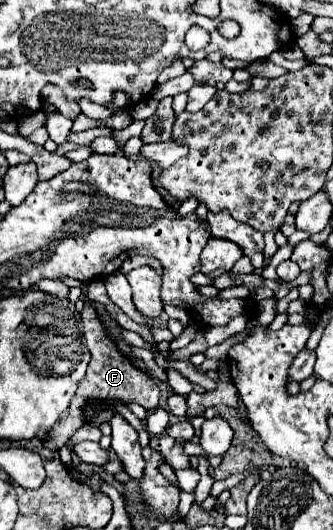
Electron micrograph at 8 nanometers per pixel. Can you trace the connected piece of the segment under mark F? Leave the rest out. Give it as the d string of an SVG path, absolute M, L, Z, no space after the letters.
M85 305L81 311L83 317L83 331L85 331L85 339L87 339L87 347L91 351L91 363L87 369L87 375L79 381L79 389L75 393L75 397L69 403L67 409L67 417L59 421L61 429L51 431L51 439L53 443L45 443L49 449L61 449L67 439L85 423L85 407L95 403L95 401L121 401L121 403L139 403L141 407L145 407L147 411L155 409L159 403L159 387L155 385L155 381L143 373L141 369L137 369L119 349L117 343L107 335L101 317L97 315L97 311L91 305Z

